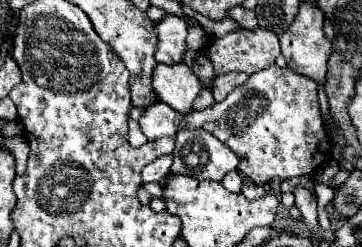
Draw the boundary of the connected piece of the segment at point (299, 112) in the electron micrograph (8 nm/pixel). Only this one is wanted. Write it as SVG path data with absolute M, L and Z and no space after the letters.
M273 64L267 70L259 70L251 74L243 86L235 88L223 102L217 102L211 108L205 108L201 112L193 110L187 116L175 112L171 106L161 102L148 107L139 120L141 132L147 136L147 140L157 140L161 136L175 136L177 130L181 130L183 126L195 126L195 128L201 126L213 136L217 136L221 142L225 142L239 156L237 172L251 178L259 186L263 186L273 176L279 176L285 180L285 178L313 174L331 160L331 142L329 142L321 108L317 102L317 84L311 78L295 74L289 68L283 70Z

